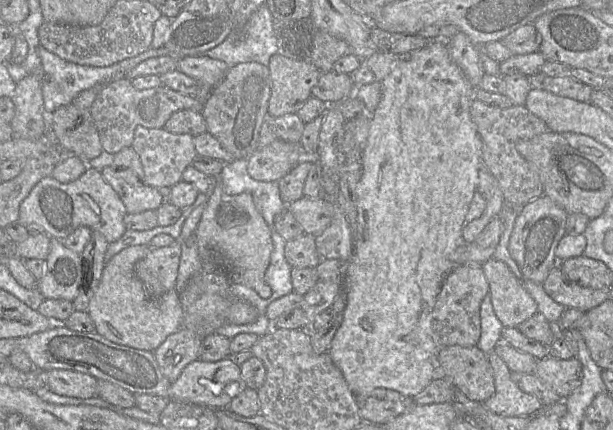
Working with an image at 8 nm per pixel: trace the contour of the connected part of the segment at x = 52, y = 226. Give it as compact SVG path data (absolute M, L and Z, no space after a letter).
M87 167L76 180L61 183L51 175L41 179L21 202L18 223L31 233L43 233L50 238L63 240L81 226L98 231L112 243L127 230L124 217L126 208L115 190L103 179L101 172Z

